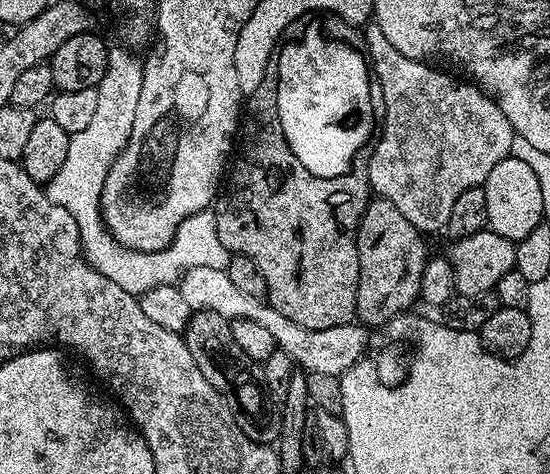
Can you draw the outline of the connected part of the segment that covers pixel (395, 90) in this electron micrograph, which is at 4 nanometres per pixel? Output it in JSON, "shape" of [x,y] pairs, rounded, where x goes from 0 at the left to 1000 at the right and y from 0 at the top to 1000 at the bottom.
{"shape":[[[675,49],[665,55],[664,101],[700,209],[696,268],[687,274],[682,316],[671,344],[676,401],[711,424],[715,437],[722,437],[722,445],[729,445],[729,454],[736,454],[755,483],[782,496],[789,483],[804,485],[811,477],[816,445],[824,439],[824,426],[838,414],[838,403],[880,392],[889,361],[904,350],[905,340],[931,329],[940,295],[936,278],[925,251],[918,251],[918,234],[911,234],[898,209],[887,205],[869,179],[804,143],[785,141],[778,131],[753,129],[729,116],[729,108],[722,108],[722,99],[700,82],[689,53]]]}

